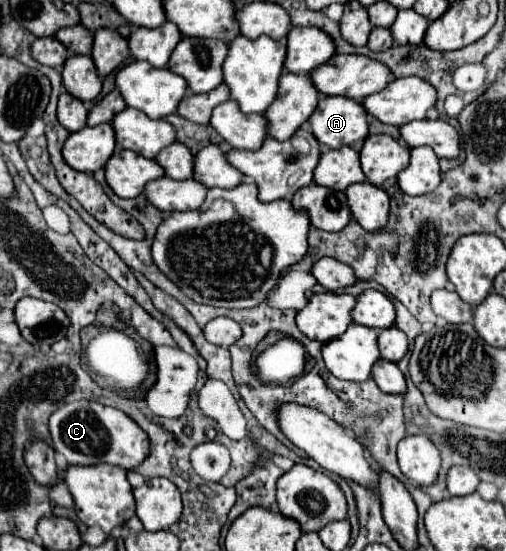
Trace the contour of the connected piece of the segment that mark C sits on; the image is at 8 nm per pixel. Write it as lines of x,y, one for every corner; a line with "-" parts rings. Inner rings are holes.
78,400
60,406
50,416
50,434
54,450
60,452
68,464
76,466
114,464
132,470
148,456
146,432
126,412
112,406
102,406
100,402

